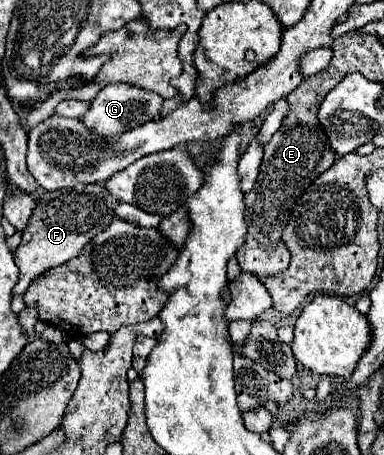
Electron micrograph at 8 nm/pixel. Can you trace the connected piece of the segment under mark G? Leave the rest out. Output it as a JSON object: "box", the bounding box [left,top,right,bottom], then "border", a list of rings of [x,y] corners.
{"box":[82,84,164,138],"border":[[[110,84],[98,92],[98,96],[94,98],[94,102],[92,102],[90,110],[86,112],[86,116],[82,118],[82,122],[86,124],[86,128],[98,132],[100,136],[110,138],[124,130],[130,130],[134,126],[140,126],[140,124],[146,124],[146,122],[158,118],[160,110],[162,110],[162,102],[164,102],[164,98],[156,92],[138,88],[138,86],[130,86],[130,84]]]}

